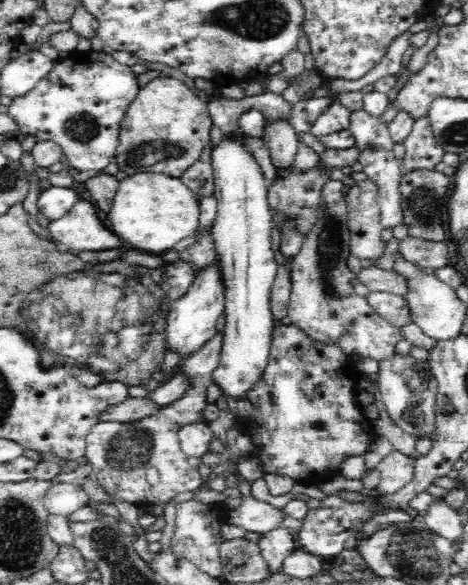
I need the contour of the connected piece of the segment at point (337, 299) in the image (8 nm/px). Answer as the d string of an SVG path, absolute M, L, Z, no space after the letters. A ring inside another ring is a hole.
M347 180L325 182L323 186L323 208L315 210L318 220L309 234L299 254L291 259L291 298L287 316L290 324L300 328L311 340L325 346L338 346L354 360L353 356L379 360L395 352L395 345L402 338L400 327L381 318L369 306L366 297L355 294L351 278L353 272L347 264L350 254L350 232L348 210L341 189Z

